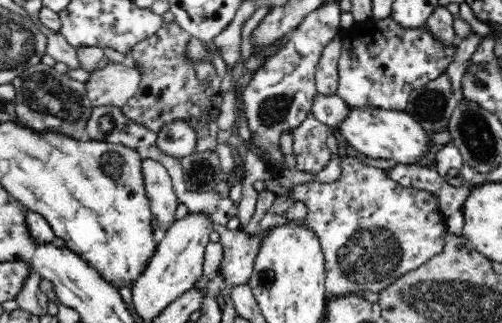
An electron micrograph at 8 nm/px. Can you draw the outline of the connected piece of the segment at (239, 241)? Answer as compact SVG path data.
M212 224L213 231L219 235L222 246L222 259L218 273L221 273L227 289L248 284L254 271L255 259L261 248L261 241L269 229L248 234L244 229L229 229L225 225Z

